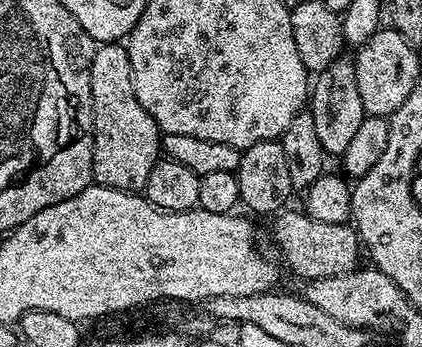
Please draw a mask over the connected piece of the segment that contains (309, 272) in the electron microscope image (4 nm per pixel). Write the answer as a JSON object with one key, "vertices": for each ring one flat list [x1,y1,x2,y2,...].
{"vertices":[[282,211,272,218,273,241,286,267,295,276,305,277,306,282,311,282,331,275,352,273,358,268,357,260,363,257,363,246,352,224,319,223,319,219,311,219,304,211,289,212]]}

